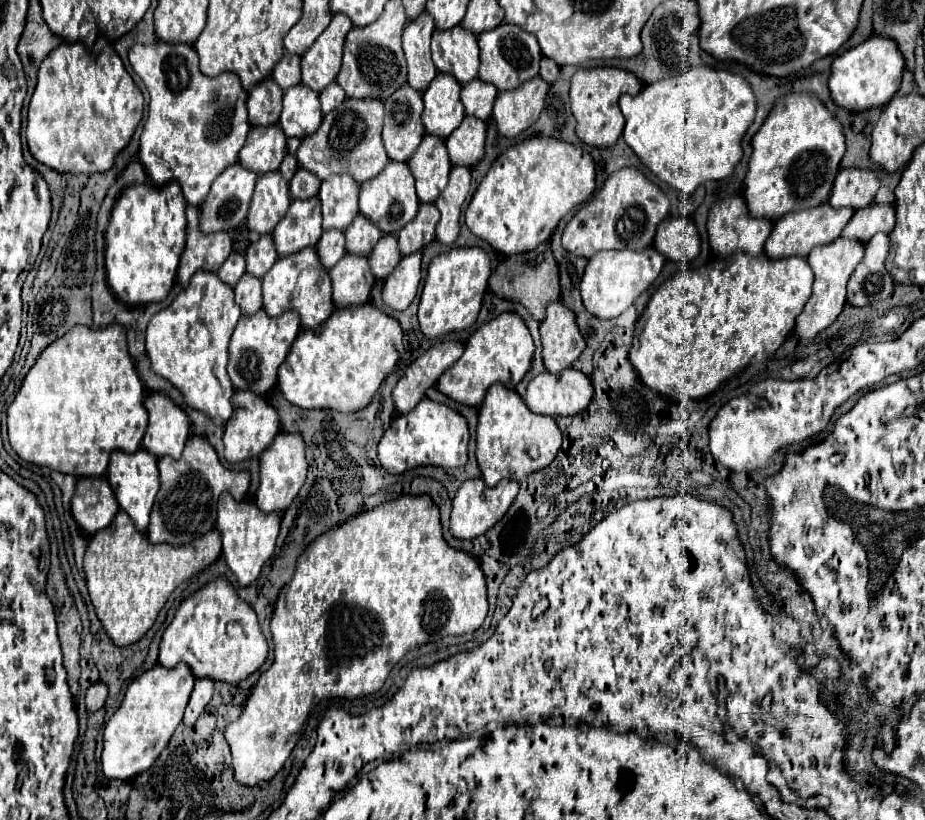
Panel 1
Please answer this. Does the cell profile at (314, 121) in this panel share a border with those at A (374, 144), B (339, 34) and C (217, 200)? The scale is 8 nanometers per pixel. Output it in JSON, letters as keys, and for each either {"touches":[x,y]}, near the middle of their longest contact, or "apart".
{"A":{"touches":[315,130]},"B":{"touches":[310,88]},"C":"apart"}

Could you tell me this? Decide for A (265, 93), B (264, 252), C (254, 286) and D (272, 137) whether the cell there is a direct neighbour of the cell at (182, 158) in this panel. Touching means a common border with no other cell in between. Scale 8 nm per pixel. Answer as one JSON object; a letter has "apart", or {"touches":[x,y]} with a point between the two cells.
{"A":{"touches":[246,101]},"B":"apart","C":"apart","D":{"touches":[243,144]}}

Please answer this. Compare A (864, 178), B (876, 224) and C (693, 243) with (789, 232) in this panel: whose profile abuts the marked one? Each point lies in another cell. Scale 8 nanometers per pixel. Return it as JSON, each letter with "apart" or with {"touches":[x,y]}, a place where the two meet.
{"A":{"touches":[840,207]},"B":{"touches":[847,222]},"C":"apart"}

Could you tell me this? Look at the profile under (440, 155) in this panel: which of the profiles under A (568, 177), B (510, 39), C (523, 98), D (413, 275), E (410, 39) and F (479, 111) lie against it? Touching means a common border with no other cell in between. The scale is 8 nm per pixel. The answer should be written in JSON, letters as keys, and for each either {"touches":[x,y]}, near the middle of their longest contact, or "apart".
{"A":"apart","B":"apart","C":"apart","D":"apart","E":"apart","F":"apart"}

